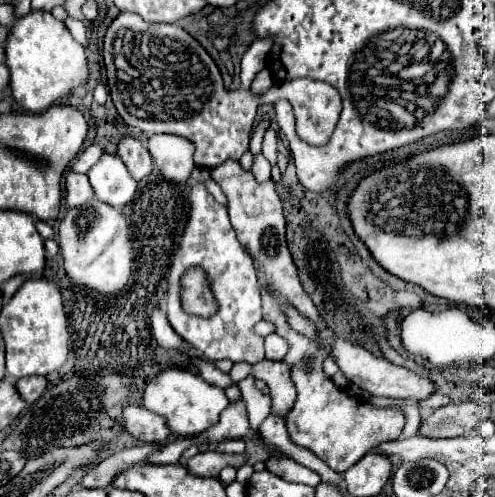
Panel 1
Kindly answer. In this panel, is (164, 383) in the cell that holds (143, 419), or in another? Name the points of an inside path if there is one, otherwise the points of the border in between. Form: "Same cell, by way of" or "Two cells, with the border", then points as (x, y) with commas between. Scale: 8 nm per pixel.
Two cells, with the border (143, 405), (146, 409), (165, 417), (168, 427), (171, 427), (175, 437)

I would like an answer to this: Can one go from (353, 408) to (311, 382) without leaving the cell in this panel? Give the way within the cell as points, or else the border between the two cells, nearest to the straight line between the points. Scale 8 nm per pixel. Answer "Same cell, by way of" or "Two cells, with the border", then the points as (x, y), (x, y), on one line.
Same cell, by way of (319, 416), (320, 392)

